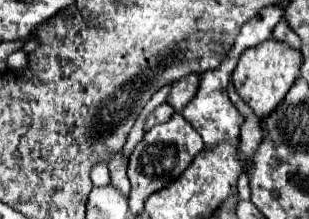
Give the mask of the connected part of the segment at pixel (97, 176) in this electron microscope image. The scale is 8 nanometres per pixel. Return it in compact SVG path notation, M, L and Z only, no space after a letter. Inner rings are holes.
M97 164L91 170L91 180L93 180L93 186L107 186L111 182L111 178L107 174L107 166L105 164Z

